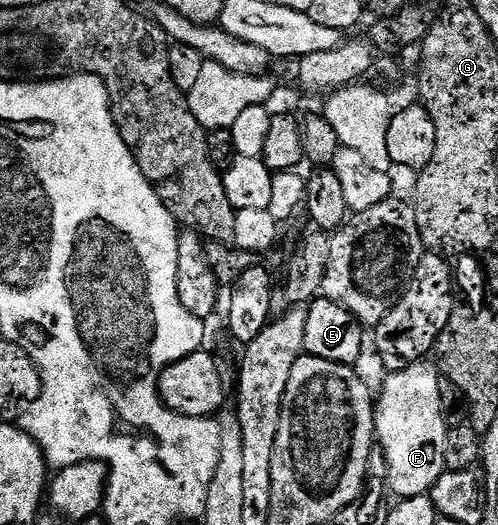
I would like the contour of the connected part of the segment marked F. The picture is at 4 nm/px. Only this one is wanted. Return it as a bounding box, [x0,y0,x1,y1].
[374,361,448,499]

